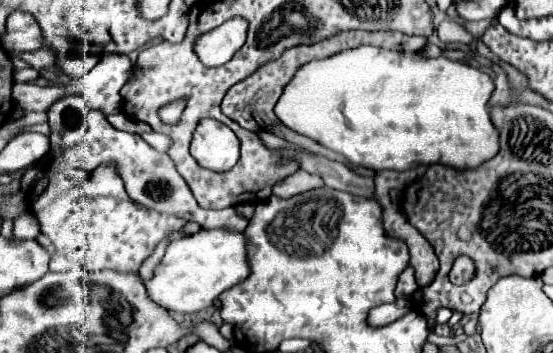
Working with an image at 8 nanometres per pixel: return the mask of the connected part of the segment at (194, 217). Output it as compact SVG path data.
M100 110L90 112L88 134L84 136L82 144L68 148L62 152L62 156L54 158L48 166L46 178L40 180L36 186L32 186L32 192L28 192L30 210L36 212L36 210L48 206L52 196L56 196L56 194L60 194L72 186L78 186L82 180L86 180L90 176L90 172L94 168L98 168L104 162L116 164L116 168L118 168L116 172L118 172L118 176L122 176L122 182L124 182L128 196L142 206L148 206L152 210L166 212L172 216L180 216L188 222L198 222L202 228L208 228L208 230L210 228L226 228L226 230L242 232L248 226L248 220L238 216L234 212L234 208L226 208L226 210L204 210L204 208L200 208L198 202L194 200L188 184L178 174L178 170L176 170L176 166L168 154L156 152L140 134L116 130L106 120L104 112L100 112Z

